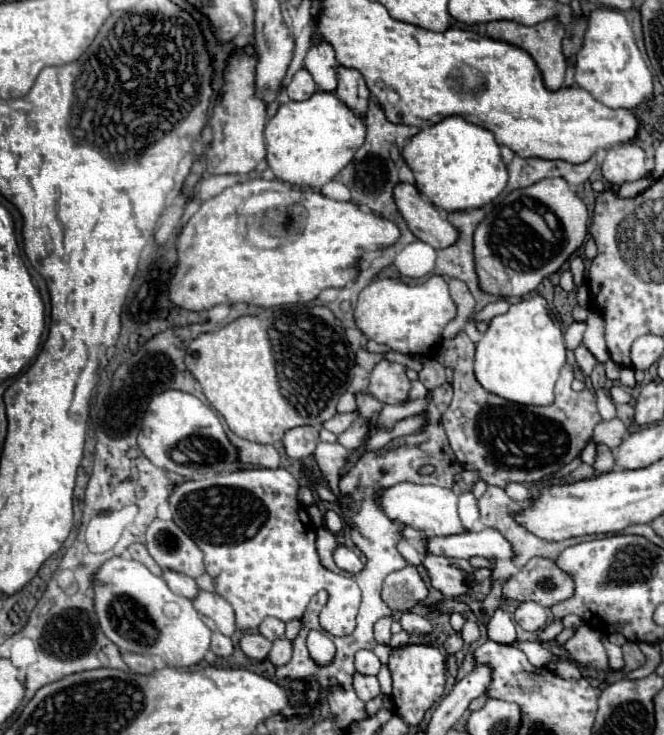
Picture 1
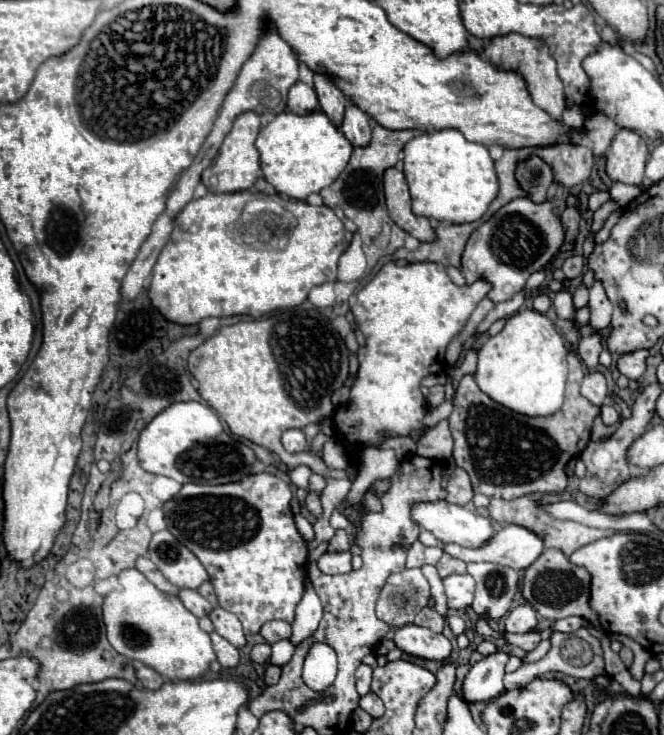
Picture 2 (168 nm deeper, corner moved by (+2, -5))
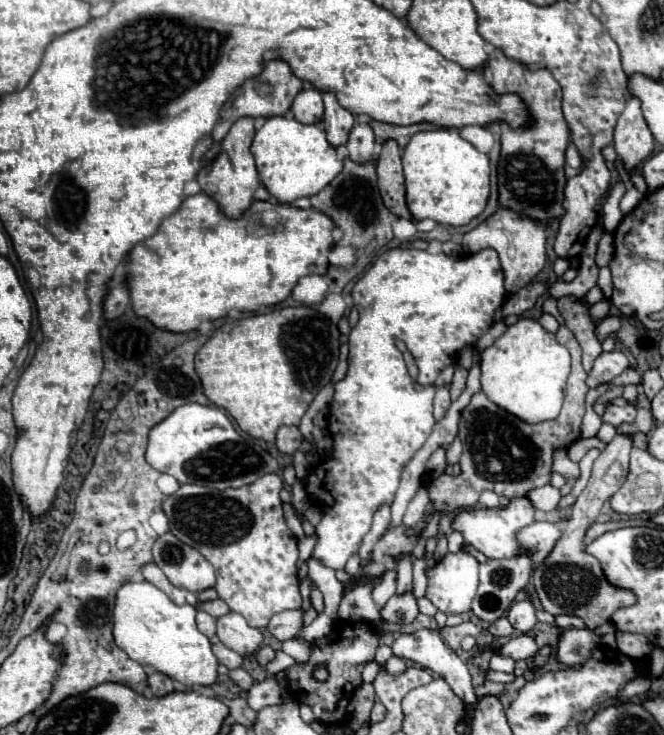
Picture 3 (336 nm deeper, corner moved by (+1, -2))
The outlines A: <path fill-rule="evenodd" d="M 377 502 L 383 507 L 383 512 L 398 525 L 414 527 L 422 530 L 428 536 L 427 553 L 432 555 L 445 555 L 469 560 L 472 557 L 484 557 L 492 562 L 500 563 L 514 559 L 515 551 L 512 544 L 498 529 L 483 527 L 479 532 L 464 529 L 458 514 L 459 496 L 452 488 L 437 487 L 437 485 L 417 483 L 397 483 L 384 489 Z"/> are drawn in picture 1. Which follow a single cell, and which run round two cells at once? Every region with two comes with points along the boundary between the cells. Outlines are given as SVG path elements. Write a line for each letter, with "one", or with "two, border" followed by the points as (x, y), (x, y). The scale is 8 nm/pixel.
A: two, border (466, 532), (447, 534), (428, 537)

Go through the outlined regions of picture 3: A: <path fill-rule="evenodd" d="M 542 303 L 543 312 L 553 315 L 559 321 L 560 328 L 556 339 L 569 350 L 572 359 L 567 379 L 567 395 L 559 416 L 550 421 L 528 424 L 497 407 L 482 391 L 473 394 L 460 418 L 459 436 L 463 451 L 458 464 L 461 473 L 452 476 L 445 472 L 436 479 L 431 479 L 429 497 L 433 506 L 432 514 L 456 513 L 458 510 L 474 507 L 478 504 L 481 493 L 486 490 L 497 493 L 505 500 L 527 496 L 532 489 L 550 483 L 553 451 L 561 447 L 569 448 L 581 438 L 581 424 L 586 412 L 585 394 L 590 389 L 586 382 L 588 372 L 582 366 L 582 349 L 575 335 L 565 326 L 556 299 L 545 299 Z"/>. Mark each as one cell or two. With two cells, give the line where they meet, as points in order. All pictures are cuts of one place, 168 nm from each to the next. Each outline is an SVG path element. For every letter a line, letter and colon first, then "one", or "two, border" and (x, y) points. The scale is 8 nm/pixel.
A: one

